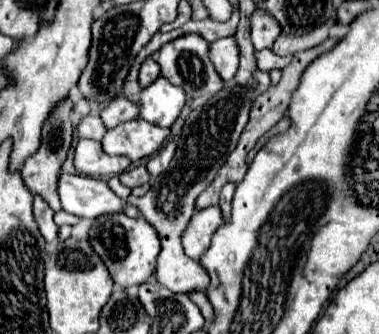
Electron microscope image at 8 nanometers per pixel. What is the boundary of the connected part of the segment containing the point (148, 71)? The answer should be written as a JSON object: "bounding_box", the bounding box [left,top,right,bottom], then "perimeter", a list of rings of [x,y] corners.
{"bounding_box":[140,56,160,88],"perimeter":[[[152,56],[146,58],[144,64],[142,64],[142,68],[140,68],[140,86],[142,86],[142,88],[150,86],[158,76],[160,76],[160,66],[158,66],[158,62],[156,62]]]}

